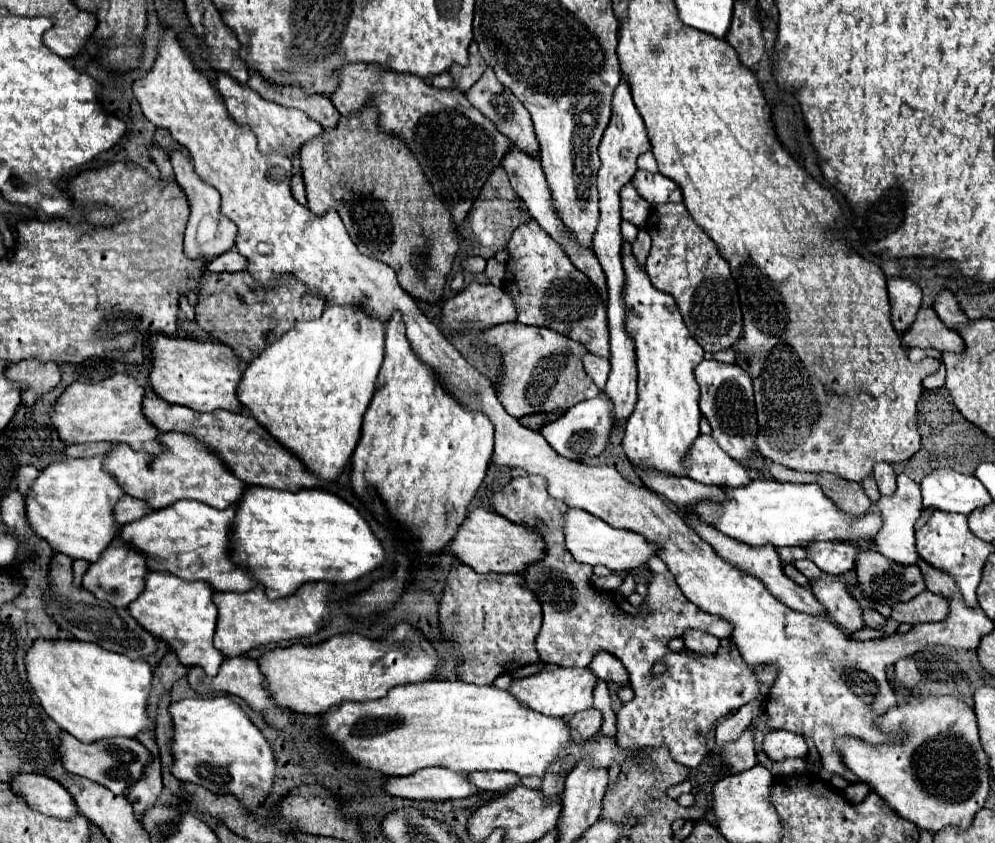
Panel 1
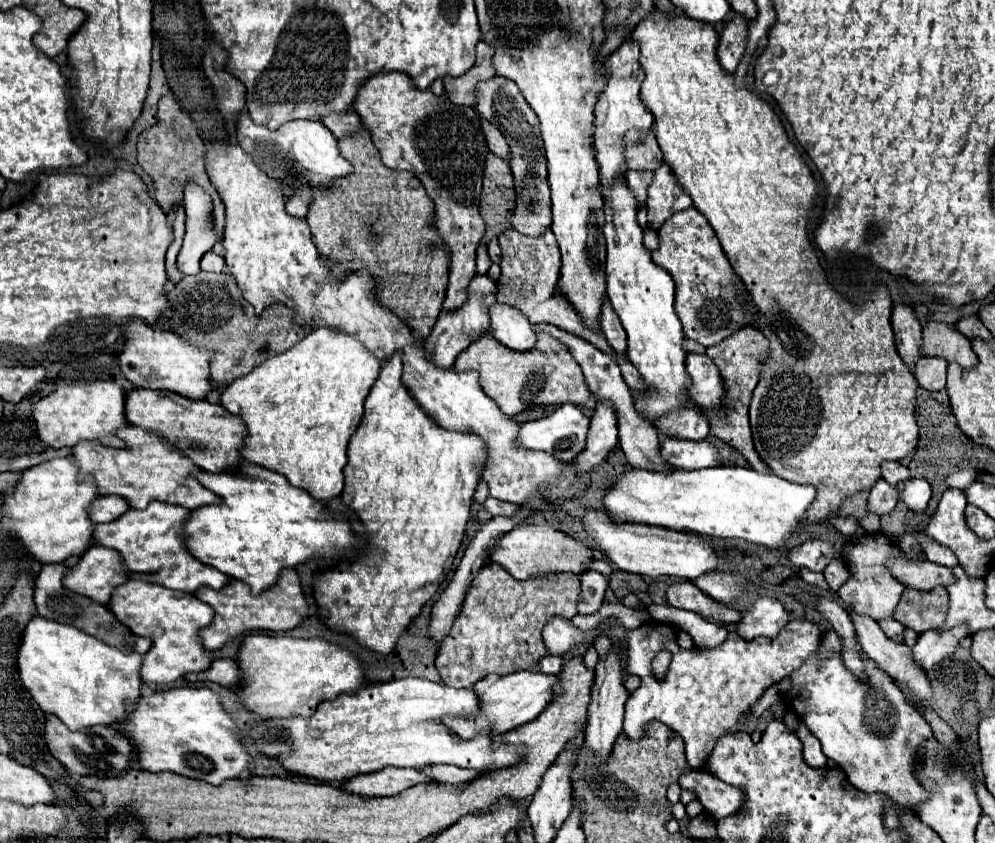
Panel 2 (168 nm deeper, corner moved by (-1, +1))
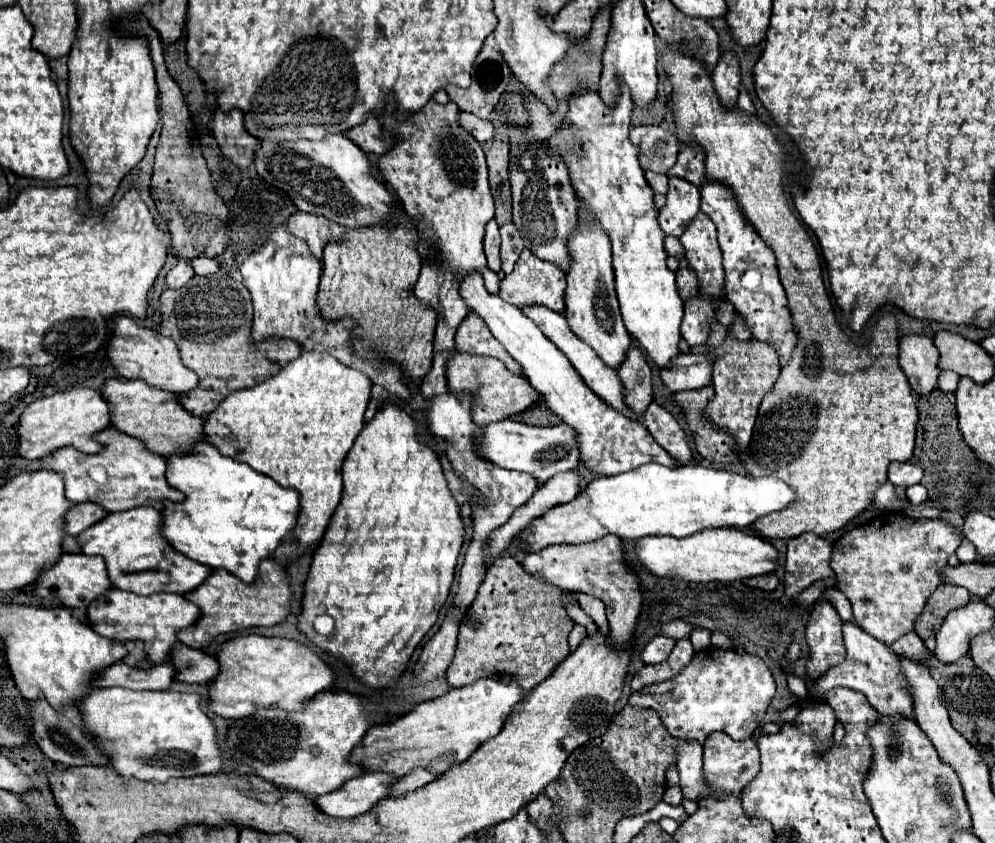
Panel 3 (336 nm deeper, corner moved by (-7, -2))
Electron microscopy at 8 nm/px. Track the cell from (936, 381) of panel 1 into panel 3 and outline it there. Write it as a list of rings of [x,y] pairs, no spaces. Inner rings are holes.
[[[941,371],[937,387],[939,387],[941,391],[945,391],[945,393],[955,393],[957,383],[959,383],[959,375],[957,375],[957,373],[953,373],[953,371]]]

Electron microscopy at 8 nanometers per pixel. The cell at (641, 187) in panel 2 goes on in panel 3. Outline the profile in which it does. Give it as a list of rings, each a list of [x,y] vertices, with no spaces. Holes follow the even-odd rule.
[[[647,171],[645,177],[647,177],[647,183],[651,185],[651,189],[653,189],[655,193],[667,193],[667,175]]]

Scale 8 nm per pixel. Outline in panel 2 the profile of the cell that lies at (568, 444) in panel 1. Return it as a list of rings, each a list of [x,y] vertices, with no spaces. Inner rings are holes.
[[[563,404],[551,416],[545,416],[545,418],[539,418],[539,420],[533,420],[533,422],[519,424],[521,426],[519,442],[521,442],[523,448],[545,450],[545,452],[551,452],[553,456],[557,456],[563,462],[573,462],[581,454],[581,450],[585,450],[589,422],[591,422],[591,418],[585,416],[579,410],[579,406],[575,406],[575,404]]]

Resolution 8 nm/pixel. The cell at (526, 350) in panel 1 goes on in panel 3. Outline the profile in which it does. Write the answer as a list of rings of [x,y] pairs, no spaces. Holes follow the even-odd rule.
[[[455,351],[451,355],[451,361],[447,361],[447,387],[451,393],[471,393],[473,421],[479,427],[485,427],[493,421],[503,421],[515,413],[521,413],[533,401],[539,399],[539,393],[531,387],[527,377],[513,375],[503,363],[499,363],[493,357],[475,357],[459,351]]]

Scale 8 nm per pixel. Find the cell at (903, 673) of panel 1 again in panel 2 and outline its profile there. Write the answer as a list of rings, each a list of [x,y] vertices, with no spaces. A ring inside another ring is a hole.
[[[957,626],[953,630],[943,630],[943,632],[937,630],[923,632],[917,644],[913,646],[915,664],[919,664],[923,670],[931,670],[937,662],[953,654],[965,636],[967,636],[965,626]]]

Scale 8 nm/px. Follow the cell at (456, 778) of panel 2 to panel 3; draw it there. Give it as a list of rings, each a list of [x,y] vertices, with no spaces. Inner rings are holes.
[[[413,769],[411,773],[407,773],[407,775],[403,775],[403,777],[399,779],[399,785],[395,785],[395,791],[391,791],[391,795],[393,795],[393,797],[407,795],[407,793],[411,793],[411,791],[415,791],[415,789],[431,783],[435,777],[437,777],[437,775],[433,775],[433,773],[425,771],[425,769]]]

